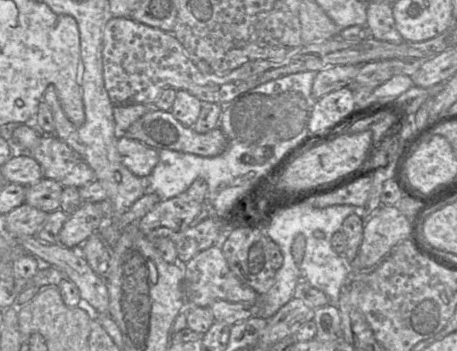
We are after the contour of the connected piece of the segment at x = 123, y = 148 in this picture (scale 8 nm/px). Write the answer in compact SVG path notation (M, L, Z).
M120 135L117 150L122 163L139 178L147 178L159 161L158 150L126 135Z

